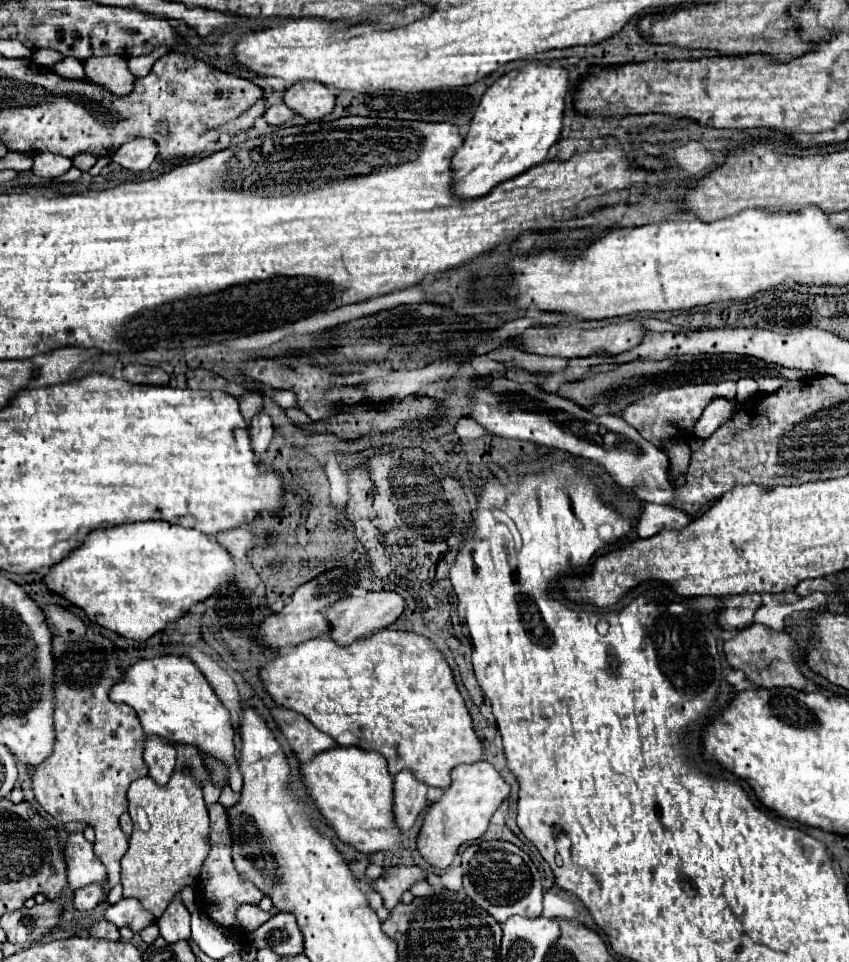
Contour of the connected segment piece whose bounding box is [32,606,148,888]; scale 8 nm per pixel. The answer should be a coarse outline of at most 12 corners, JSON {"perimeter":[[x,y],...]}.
{"perimeter":[[60,606],[54,754],[38,804],[96,830],[108,886],[128,840],[118,816],[148,776],[144,730],[108,690],[114,644]]}

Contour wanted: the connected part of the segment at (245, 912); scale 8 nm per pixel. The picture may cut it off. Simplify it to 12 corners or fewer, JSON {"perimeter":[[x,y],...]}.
{"perimeter":[[240,906],[238,922],[244,932],[254,932],[276,914],[258,906]]}

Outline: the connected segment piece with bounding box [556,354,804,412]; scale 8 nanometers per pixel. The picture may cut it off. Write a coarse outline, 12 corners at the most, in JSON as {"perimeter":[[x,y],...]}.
{"perimeter":[[736,354],[638,360],[556,394],[624,412],[644,390],[754,378],[760,394],[804,372]]}

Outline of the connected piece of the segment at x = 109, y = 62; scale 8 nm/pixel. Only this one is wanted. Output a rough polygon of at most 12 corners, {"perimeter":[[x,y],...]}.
{"perimeter":[[116,54],[88,58],[86,78],[118,96],[136,78]]}

